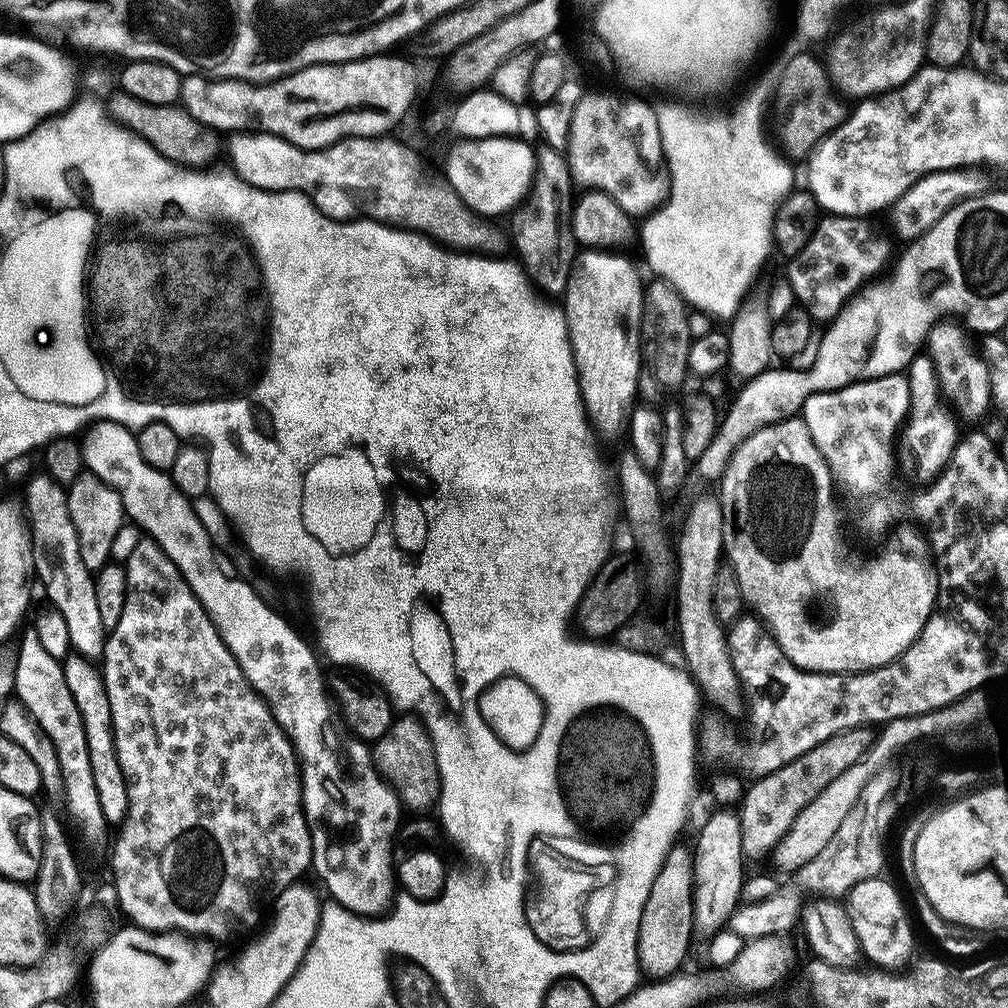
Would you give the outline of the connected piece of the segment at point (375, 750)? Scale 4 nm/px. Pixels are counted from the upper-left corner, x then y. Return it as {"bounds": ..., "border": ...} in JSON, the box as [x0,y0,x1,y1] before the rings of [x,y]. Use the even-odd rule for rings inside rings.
{"bounds":[370,714,440,814],"border":[[[400,714],[392,725],[370,748],[381,779],[395,792],[397,799],[412,814],[424,814],[427,808],[435,809],[440,798],[440,771],[432,749],[432,739],[424,729],[424,721],[411,715]]]}

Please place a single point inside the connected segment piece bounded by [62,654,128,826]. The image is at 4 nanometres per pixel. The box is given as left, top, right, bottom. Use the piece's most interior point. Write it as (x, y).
(86, 680)

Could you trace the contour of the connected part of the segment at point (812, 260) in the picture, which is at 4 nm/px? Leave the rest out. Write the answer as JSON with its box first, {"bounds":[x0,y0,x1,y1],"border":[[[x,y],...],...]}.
{"bounds":[786,214,889,322],"border":[[[831,214],[823,218],[825,220],[811,229],[810,237],[793,255],[797,256],[788,268],[786,279],[794,290],[799,307],[809,312],[813,321],[831,322],[865,283],[879,273],[876,271],[884,263],[889,263],[888,244],[872,233],[867,219]]]}

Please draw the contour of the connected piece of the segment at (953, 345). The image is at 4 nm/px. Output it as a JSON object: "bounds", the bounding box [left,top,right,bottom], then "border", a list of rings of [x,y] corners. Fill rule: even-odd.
{"bounds":[926,322,992,420],"border":[[[941,322],[930,330],[926,341],[926,355],[933,362],[943,399],[957,412],[959,419],[980,420],[992,408],[992,383],[983,355],[972,350],[968,342],[969,333],[959,323]]]}

